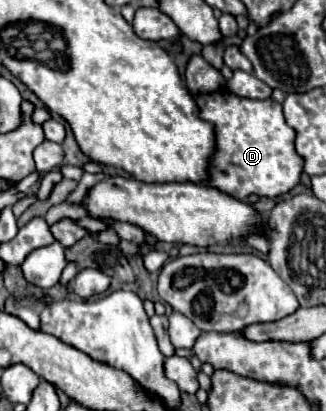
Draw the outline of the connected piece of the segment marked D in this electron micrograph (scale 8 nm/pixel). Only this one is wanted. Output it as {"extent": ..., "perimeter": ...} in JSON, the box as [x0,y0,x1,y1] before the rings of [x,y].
{"extent":[195,92,303,200],"perimeter":[[[231,92],[195,96],[199,118],[215,126],[215,152],[207,166],[207,186],[213,186],[237,200],[249,194],[277,198],[289,192],[301,176],[303,160],[295,152],[295,130],[285,122],[281,104],[273,98],[247,100]]]}

